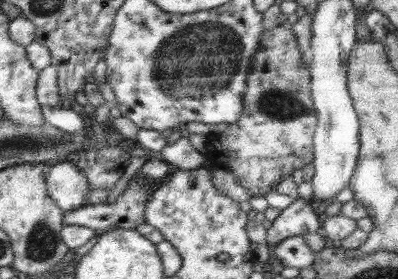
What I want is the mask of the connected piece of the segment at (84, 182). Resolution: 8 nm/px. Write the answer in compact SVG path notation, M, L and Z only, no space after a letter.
M75 161L52 165L49 171L49 194L65 211L87 205L86 198L91 188L89 176L85 176Z

